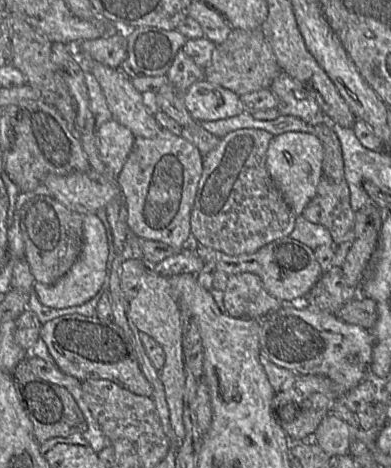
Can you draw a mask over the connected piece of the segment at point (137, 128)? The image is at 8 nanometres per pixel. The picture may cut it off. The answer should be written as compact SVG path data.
M78 58L83 63L86 71L91 72L98 80L108 107L112 112L113 119L129 128L135 137L154 138L160 133L162 127L156 121L154 114L144 105L142 93L134 87L130 77L119 68L108 67L90 58Z

